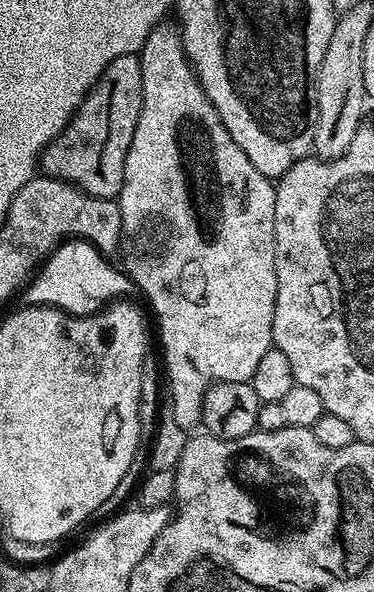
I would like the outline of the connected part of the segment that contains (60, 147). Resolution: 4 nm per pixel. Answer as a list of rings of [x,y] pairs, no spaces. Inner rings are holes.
[[[137,54],[119,56],[106,65],[65,131],[41,153],[39,166],[48,177],[70,182],[96,198],[116,199],[120,195],[123,168],[143,100],[141,71],[141,60]]]

